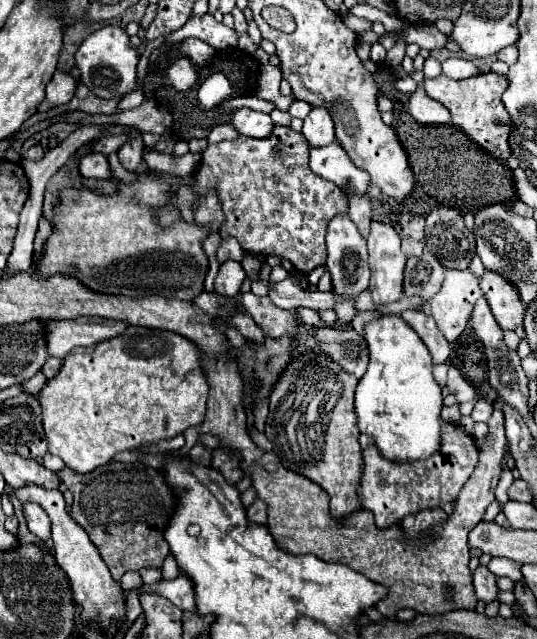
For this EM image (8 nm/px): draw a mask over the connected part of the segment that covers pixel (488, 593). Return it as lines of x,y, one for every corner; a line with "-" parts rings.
477,566
477,570
473,572
473,588
475,588
475,594
479,600
483,602
491,602
497,598
497,582
495,582
495,574
491,574
487,570
487,566

